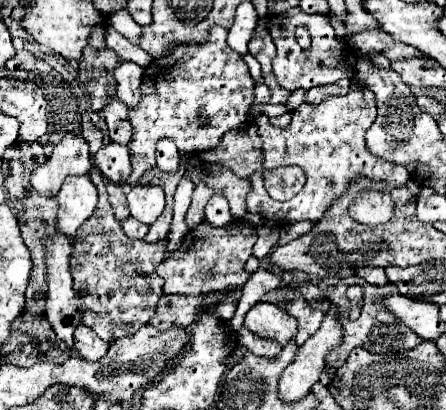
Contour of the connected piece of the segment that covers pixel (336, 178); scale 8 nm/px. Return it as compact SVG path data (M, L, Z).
M356 88L346 96L326 98L322 104L302 104L292 112L292 120L286 128L274 128L268 122L268 116L256 116L254 122L260 128L260 136L264 142L264 168L280 168L280 166L300 166L306 174L304 188L286 202L272 200L264 188L262 174L256 172L250 176L252 192L246 198L246 210L252 214L260 214L264 220L288 224L310 220L318 222L322 214L346 192L348 184L366 176L370 180L384 180L392 186L402 186L410 178L408 170L400 164L394 164L386 158L374 156L364 140L364 130L372 126L376 118L376 98L368 88Z

